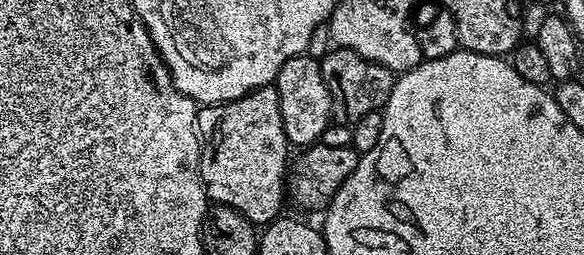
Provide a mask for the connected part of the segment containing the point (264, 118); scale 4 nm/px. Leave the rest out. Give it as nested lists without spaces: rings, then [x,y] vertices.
[[[275,86],[260,87],[229,103],[201,106],[196,113],[196,129],[200,133],[200,176],[209,200],[242,213],[257,225],[277,218],[284,195],[286,199],[290,144],[282,129]]]

